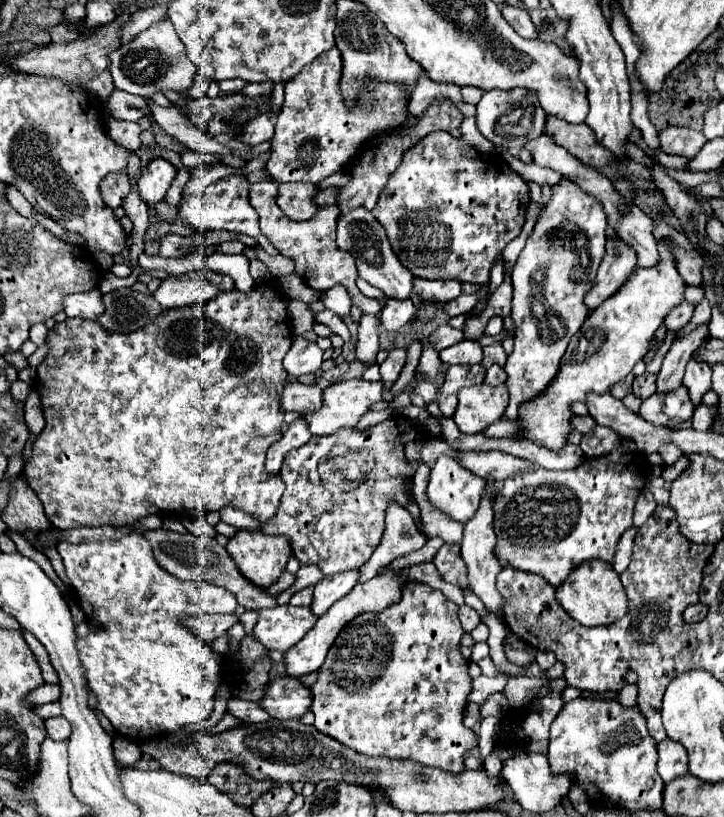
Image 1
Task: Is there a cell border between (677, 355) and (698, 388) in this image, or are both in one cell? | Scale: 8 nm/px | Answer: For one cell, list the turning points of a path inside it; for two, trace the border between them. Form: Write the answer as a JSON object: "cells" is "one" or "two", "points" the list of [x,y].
{"cells":"two","points":[[683,385],[685,367],[690,356],[694,353],[694,350],[698,349],[703,337],[709,335]]}

